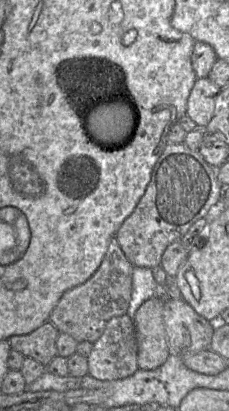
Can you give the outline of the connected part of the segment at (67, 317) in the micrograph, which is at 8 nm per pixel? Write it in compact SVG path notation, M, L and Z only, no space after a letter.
M116 237L111 238L99 268L85 283L67 290L62 295L52 310L49 321L59 332L69 334L77 342L96 342L111 318L127 313L131 300L134 267L124 255Z

